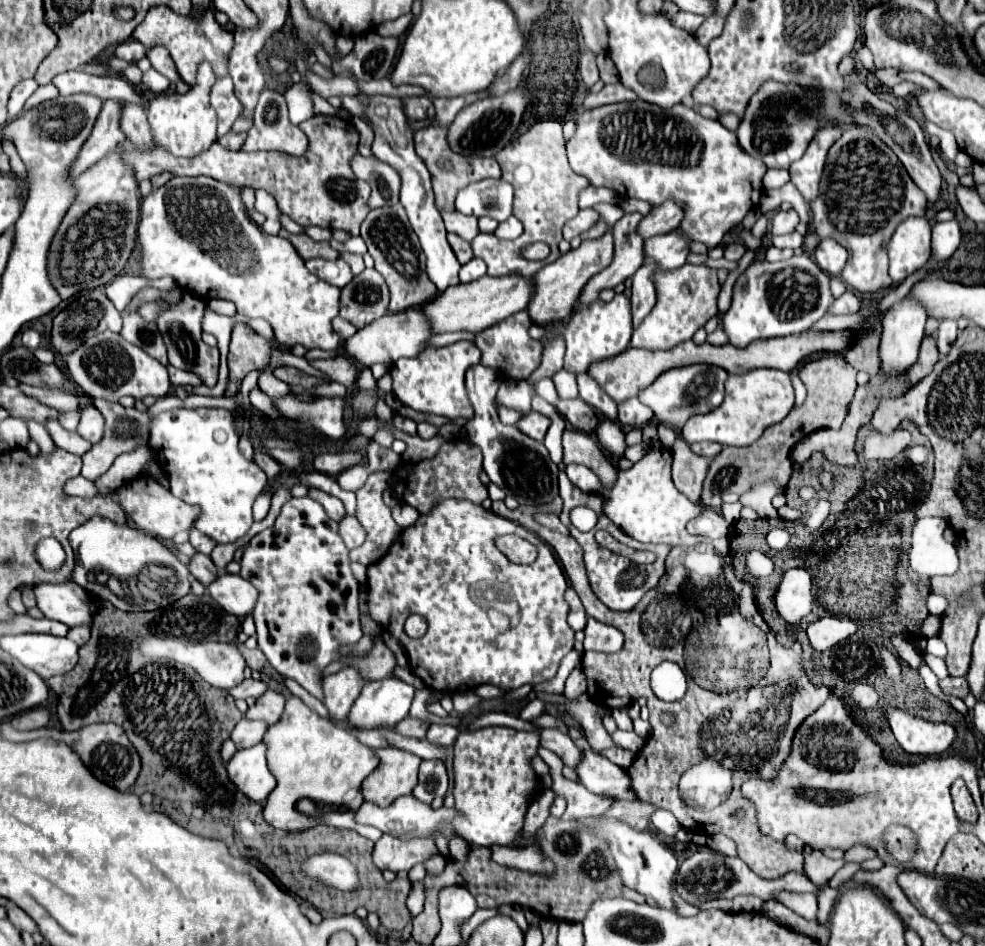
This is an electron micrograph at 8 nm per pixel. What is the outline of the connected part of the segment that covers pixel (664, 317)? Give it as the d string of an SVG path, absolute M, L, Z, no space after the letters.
M684 264L678 270L654 274L654 286L656 306L634 330L630 340L630 346L634 348L672 348L674 344L690 340L698 328L702 328L712 316L718 314L716 298L720 292L720 284L714 268Z

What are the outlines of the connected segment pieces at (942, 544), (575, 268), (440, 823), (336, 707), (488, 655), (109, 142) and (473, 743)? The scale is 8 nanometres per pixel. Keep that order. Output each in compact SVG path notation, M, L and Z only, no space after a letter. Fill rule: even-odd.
M918 518L914 522L908 562L916 574L932 578L936 574L952 574L958 568L956 548L942 538L944 528L946 522L942 518Z
M608 230L602 238L586 240L580 244L580 248L570 250L568 254L562 254L556 262L550 262L544 268L540 268L532 276L534 294L532 294L530 304L528 304L528 314L530 314L532 322L534 324L550 324L550 322L564 320L570 314L570 310L574 308L578 294L582 292L582 286L594 274L604 270L606 264L612 262L612 254L614 254L614 242L612 242L612 232Z
M408 794L408 796L402 796L402 798L394 800L394 802L392 802L390 806L386 806L386 808L378 808L378 806L374 806L374 804L370 804L370 802L364 802L364 804L356 810L354 820L356 820L356 824L374 826L374 828L378 828L380 832L390 834L390 836L400 838L400 840L432 838L434 834L442 834L444 838L450 840L450 838L458 836L456 830L454 830L454 824L452 824L456 814L458 814L456 808L446 808L446 806L442 806L442 808L434 810L430 804L424 804L424 802L420 802L418 798L414 798L412 794Z
M342 668L336 674L330 674L322 680L322 690L324 690L324 706L328 708L330 722L342 724L342 720L348 716L354 700L358 698L362 686L366 680L360 676L356 668Z
M442 498L434 504L434 508L428 512L428 514L420 514L420 518L410 526L410 528L404 528L400 532L400 536L396 538L396 542L388 548L388 552L374 564L368 566L368 610L370 610L370 616L372 620L386 632L390 632L394 638L400 640L402 648L406 650L408 654L408 662L410 662L410 670L430 688L430 690L436 690L436 692L448 692L448 694L454 694L454 692L466 692L466 690L474 690L476 686L480 684L492 684L492 686L498 686L502 690L514 690L514 688L520 688L524 684L530 684L530 686L536 686L540 682L546 682L546 680L552 680L558 672L558 664L560 660L574 648L574 630L568 626L566 622L566 616L568 616L568 604L564 600L564 592L568 588L568 580L554 556L554 552L550 550L550 546L540 540L534 532L526 530L524 526L520 526L518 522L514 520L506 520L498 514L494 514L492 510L484 510L482 506L470 502L470 500L458 500L458 498ZM502 534L518 534L520 538L526 538L528 542L532 542L536 548L538 548L538 558L528 564L528 566L520 566L520 564L514 564L510 562L496 546L494 546L494 536L502 536ZM410 614L422 614L426 616L428 620L428 632L422 636L422 638L416 638L412 640L410 636L406 636L404 632L404 622Z
M108 100L106 106L102 106L98 114L98 122L92 128L92 134L82 144L78 158L70 166L70 178L78 178L84 170L94 166L98 160L102 160L106 154L116 150L116 144L120 144L126 136L118 130L118 110L122 102L120 100Z
M488 726L476 732L460 732L454 742L454 798L462 816L456 820L458 834L474 846L512 844L522 832L524 816L532 798L544 786L532 768L540 730L514 730L506 726Z

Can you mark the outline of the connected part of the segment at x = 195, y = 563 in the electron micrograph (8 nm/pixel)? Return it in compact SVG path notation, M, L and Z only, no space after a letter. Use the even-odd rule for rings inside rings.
M196 554L196 556L192 558L192 562L188 564L188 568L190 568L192 576L194 576L200 584L204 584L204 586L212 584L212 582L218 578L218 570L216 570L214 562L210 560L210 556Z

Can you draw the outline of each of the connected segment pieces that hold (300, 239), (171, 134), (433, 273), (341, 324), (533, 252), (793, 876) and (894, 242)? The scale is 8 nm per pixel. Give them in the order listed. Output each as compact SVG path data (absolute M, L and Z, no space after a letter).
M280 230L280 236L282 236L282 238L288 238L304 260L326 256L326 244L328 244L328 242L314 242L314 240L312 240L310 236L306 236L306 234L290 234L290 232L286 232L286 230Z
M202 62L198 70L198 84L188 94L158 94L148 104L148 122L152 128L154 144L158 148L164 148L170 154L188 154L198 156L204 150L208 150L216 140L216 112L208 102L210 86L216 82L214 72L206 62Z
M372 96L370 106L366 110L368 118L374 124L374 144L372 144L372 152L376 158L380 158L382 162L390 164L402 180L402 188L400 188L400 202L408 212L410 224L414 228L414 232L420 238L420 246L426 254L426 272L428 278L436 284L438 292L446 290L452 284L460 284L458 280L458 270L460 270L460 262L456 260L448 240L446 240L446 228L442 222L440 212L434 206L434 192L432 192L432 184L430 184L430 176L428 170L424 166L424 162L418 158L418 154L414 152L414 140L412 140L412 130L408 128L408 118L404 116L402 110L402 102L398 98L390 98L390 96Z
M336 318L334 320L334 330L340 334L340 338L344 340L346 336L350 336L350 334L354 334L356 332L356 326L352 326L348 320L344 320L344 318Z
M538 242L538 244L530 244L524 254L526 254L526 258L530 258L530 260L542 260L542 258L548 256L548 252L550 252L550 248L548 248L546 244Z
M706 846L702 850L694 852L692 856L688 856L680 864L674 886L676 886L676 892L692 906L700 906L714 898L734 898L740 894L756 894L756 896L768 900L772 894L776 894L780 890L788 890L788 892L816 892L818 890L818 886L812 884L808 880L808 876L802 872L790 872L776 880L764 880L764 878L756 876L740 858L728 858Z
M908 218L902 222L888 242L890 276L896 284L926 266L930 260L930 224L926 218Z

